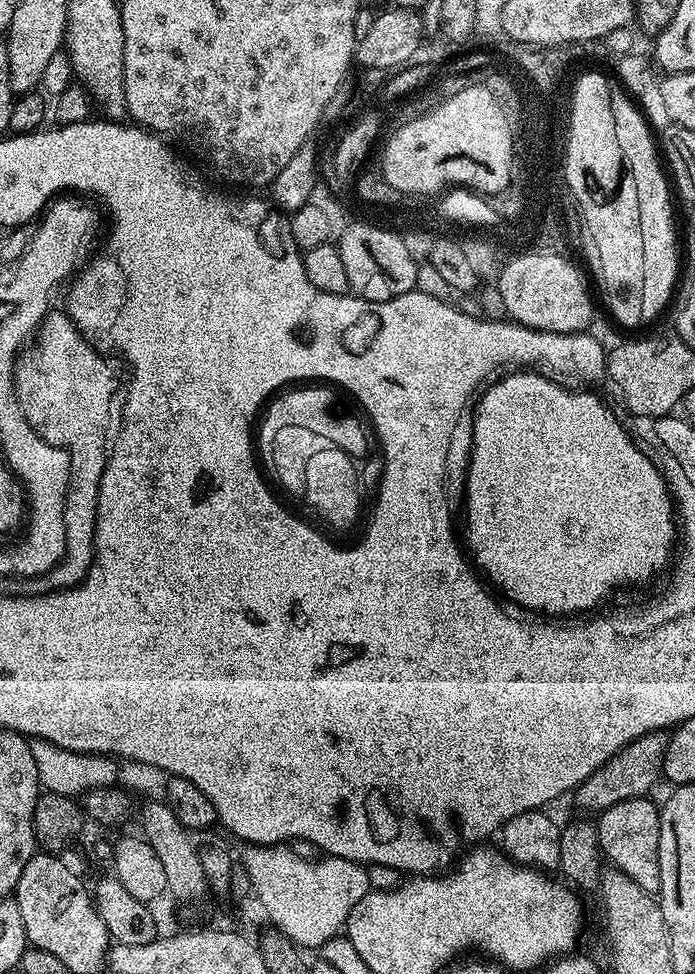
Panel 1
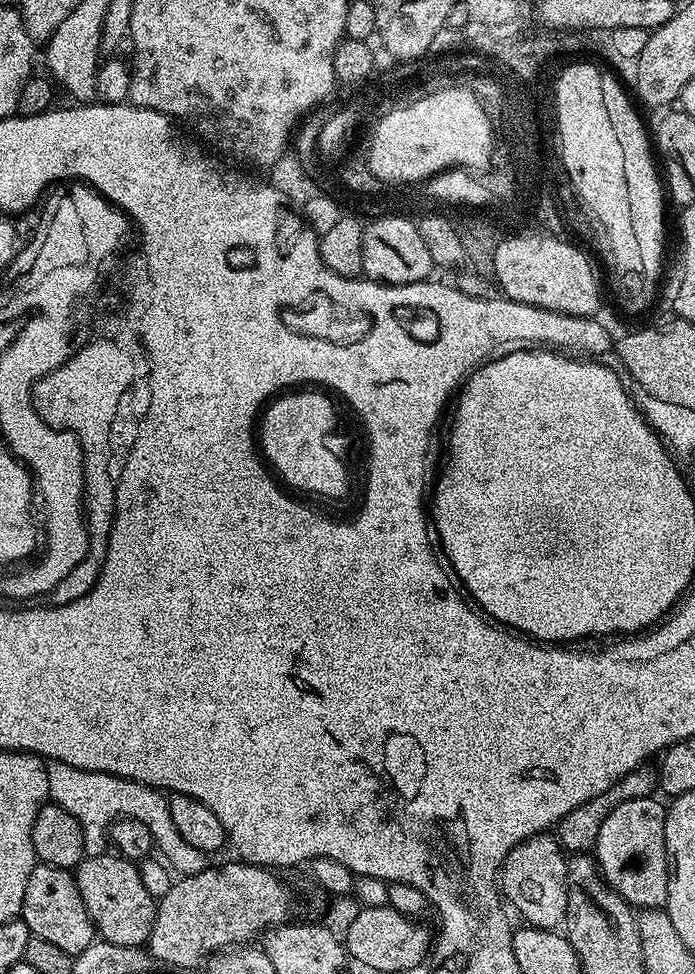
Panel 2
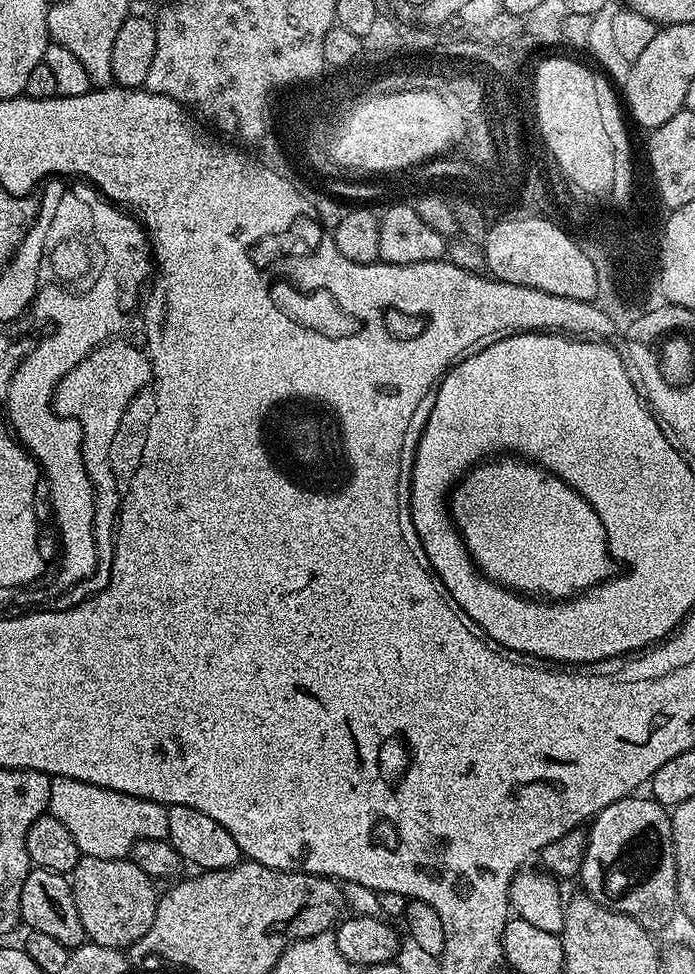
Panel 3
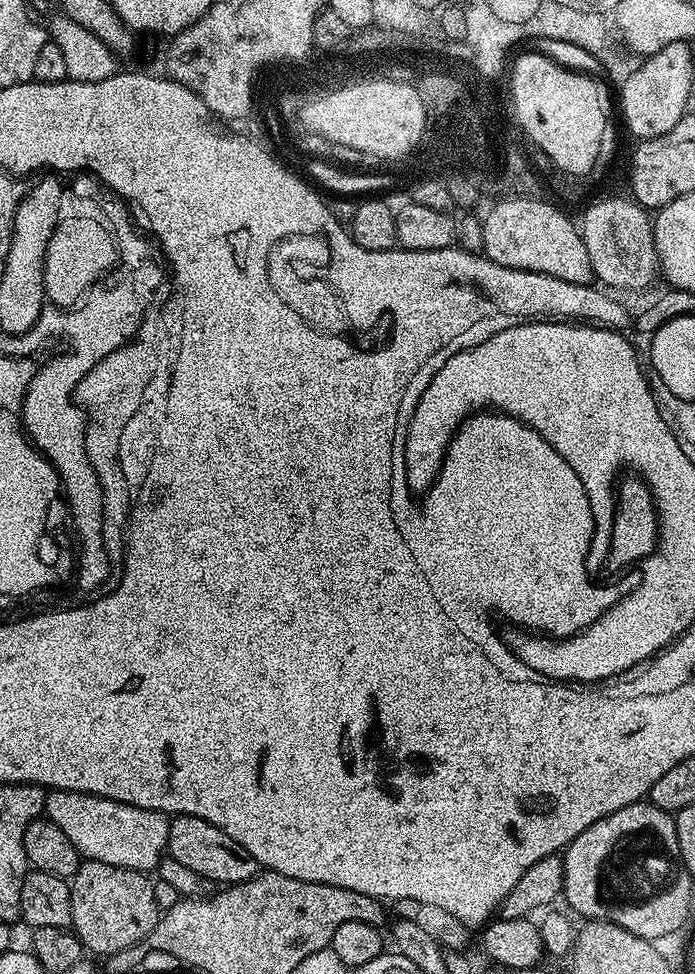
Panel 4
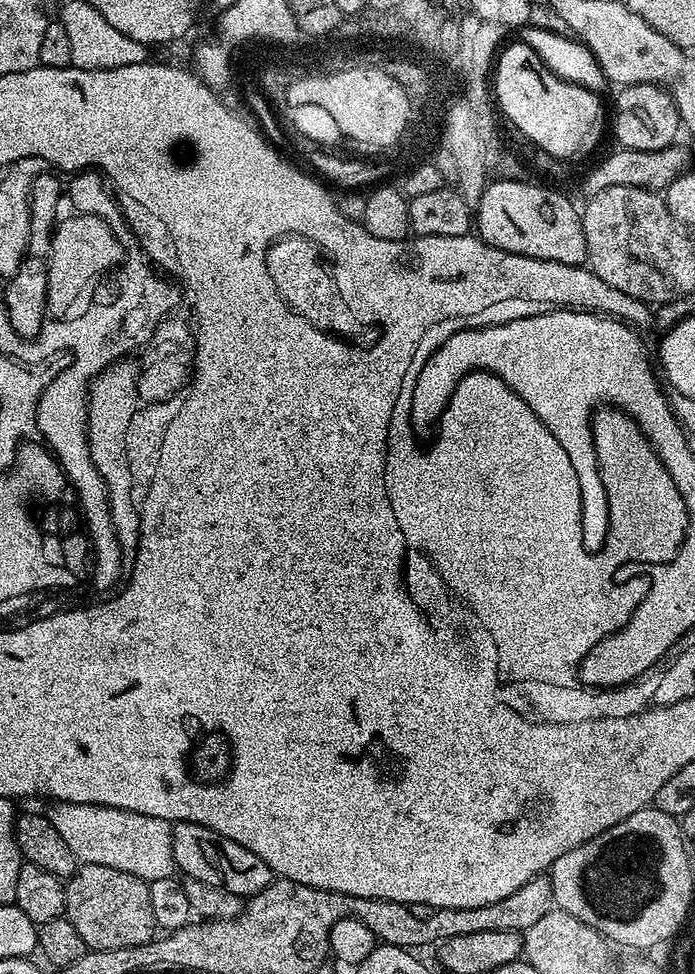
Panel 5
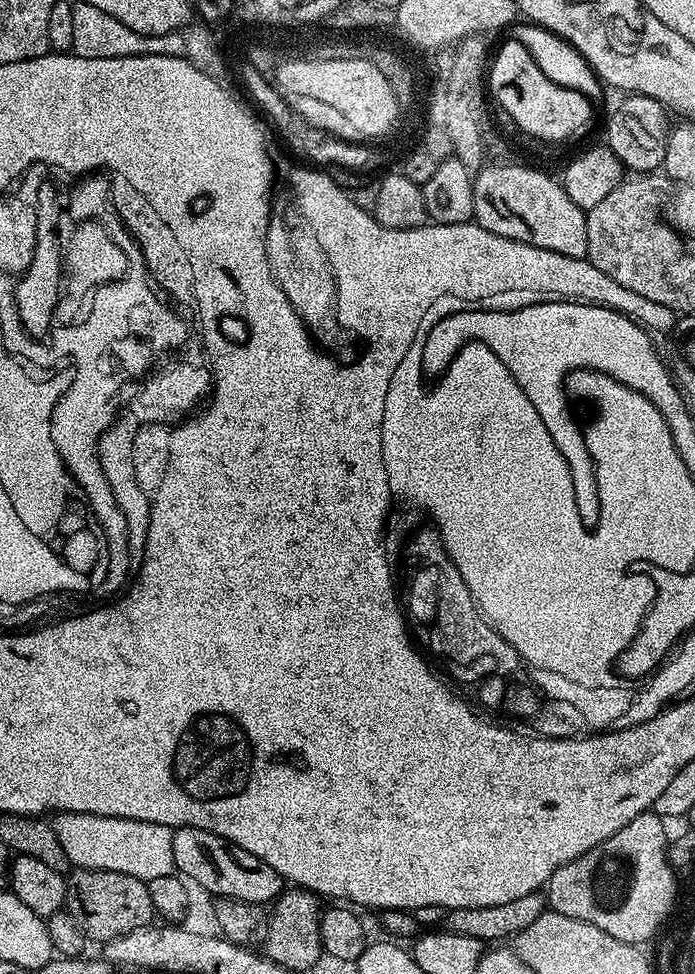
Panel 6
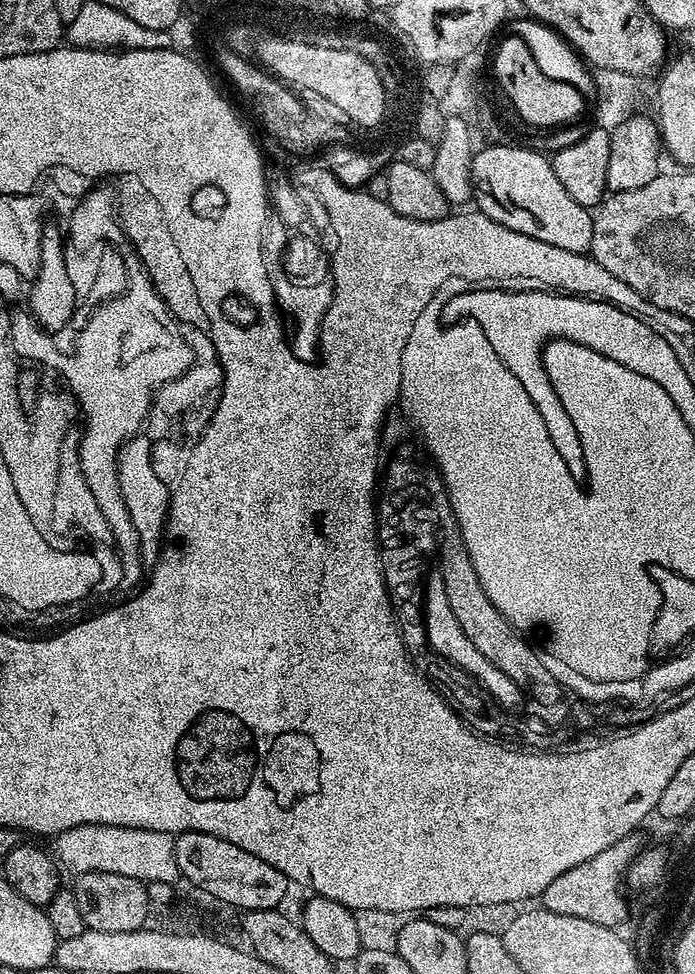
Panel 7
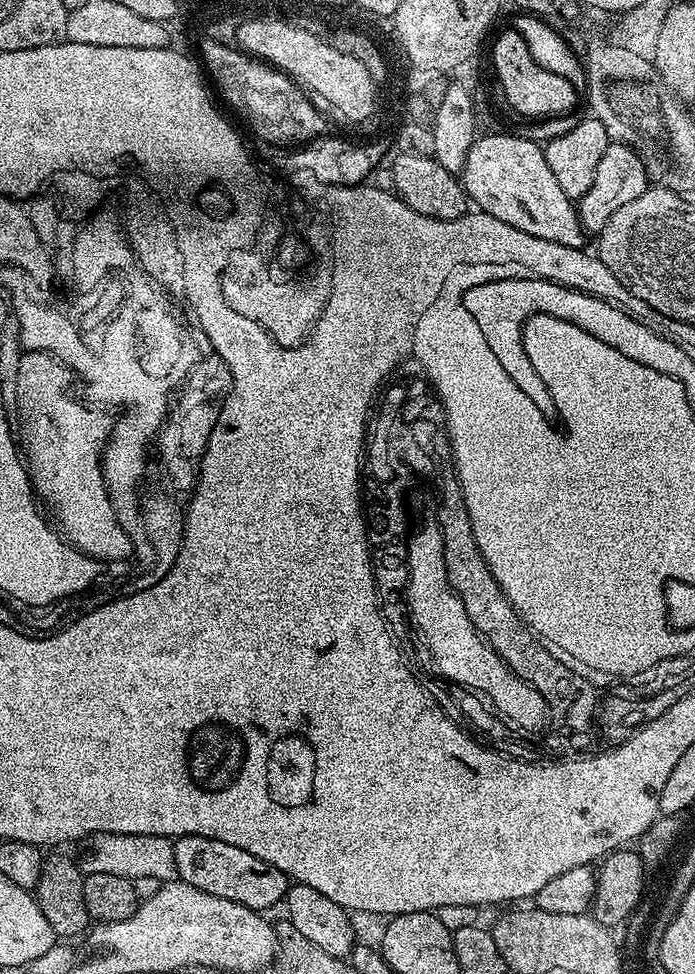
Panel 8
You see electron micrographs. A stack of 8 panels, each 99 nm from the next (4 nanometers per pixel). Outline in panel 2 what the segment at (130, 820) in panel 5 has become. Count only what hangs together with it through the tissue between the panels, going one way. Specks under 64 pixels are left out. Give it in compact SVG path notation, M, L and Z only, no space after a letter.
M54 760L48 764L48 799L51 803L62 806L66 814L74 814L78 826L82 826L85 856L105 855L112 823L123 818L142 822L142 826L150 830L153 845L165 856L160 855L173 869L196 870L201 867L202 853L194 850L194 846L190 846L190 842L185 842L182 834L178 834L178 829L174 827L174 818L170 818L168 796L161 789L114 774L78 770L78 766Z

